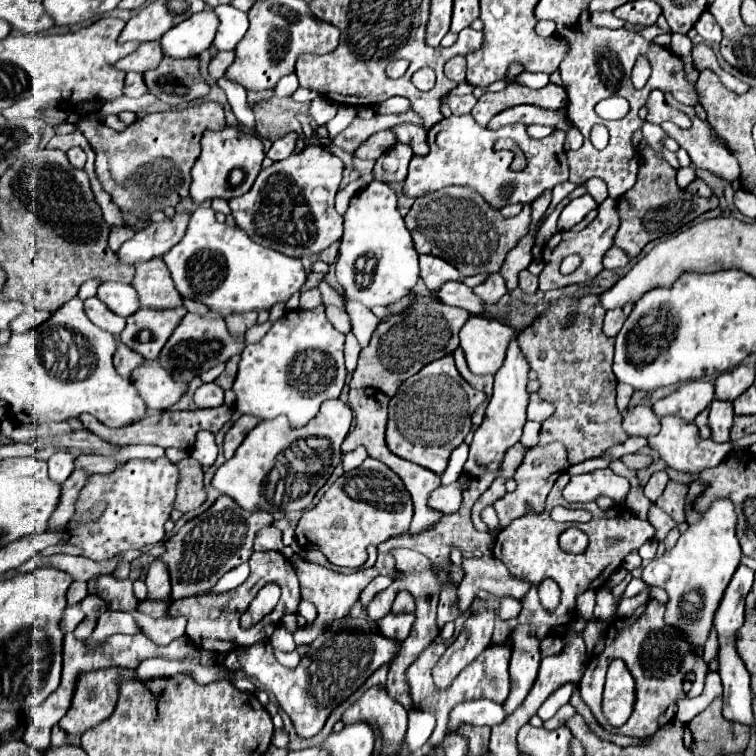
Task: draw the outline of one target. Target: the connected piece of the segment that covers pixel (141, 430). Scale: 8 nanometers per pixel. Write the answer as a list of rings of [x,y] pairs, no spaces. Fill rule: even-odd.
[[[222,404],[218,408],[198,408],[198,410],[164,410],[160,414],[150,414],[146,418],[142,418],[140,422],[132,422],[128,426],[122,428],[108,428],[104,424],[100,424],[94,416],[80,416],[82,424],[86,430],[94,432],[96,436],[100,436],[102,440],[106,440],[112,446],[128,446],[128,444],[156,444],[162,448],[180,448],[180,450],[190,450],[196,442],[196,432],[200,430],[208,430],[212,434],[216,434],[230,418],[232,418],[232,408]]]

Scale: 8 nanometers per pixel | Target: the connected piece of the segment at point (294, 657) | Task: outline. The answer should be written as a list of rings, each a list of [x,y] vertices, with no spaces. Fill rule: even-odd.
[[[275,649],[274,654],[280,664],[290,669],[296,668],[301,660],[301,656],[297,650],[294,650],[292,652],[284,652]]]

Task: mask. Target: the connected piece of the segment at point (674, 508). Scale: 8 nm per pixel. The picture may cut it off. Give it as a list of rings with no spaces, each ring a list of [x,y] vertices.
[[[670,480],[664,494],[656,500],[656,506],[662,508],[666,514],[670,514],[676,522],[684,522],[684,514],[682,514],[682,504],[686,500],[688,494],[688,486],[682,482],[674,482]]]

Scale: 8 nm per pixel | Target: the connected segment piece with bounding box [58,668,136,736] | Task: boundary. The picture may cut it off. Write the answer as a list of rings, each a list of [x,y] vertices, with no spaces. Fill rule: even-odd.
[[[106,668],[106,670],[96,670],[96,672],[88,672],[84,674],[78,684],[76,684],[76,692],[74,692],[74,700],[72,706],[68,710],[68,714],[60,720],[60,728],[66,734],[76,734],[82,736],[86,730],[98,726],[100,722],[108,720],[108,716],[112,716],[114,708],[116,708],[116,700],[118,700],[118,684],[120,680],[134,680],[136,672],[134,670],[124,670],[124,668]]]

